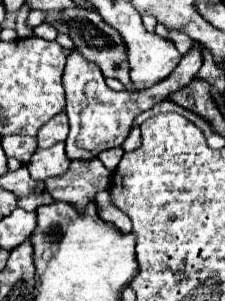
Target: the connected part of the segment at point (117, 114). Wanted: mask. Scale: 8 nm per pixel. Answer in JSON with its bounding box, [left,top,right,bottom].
[63,48,201,160]

